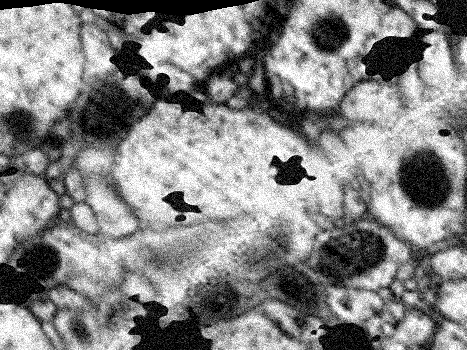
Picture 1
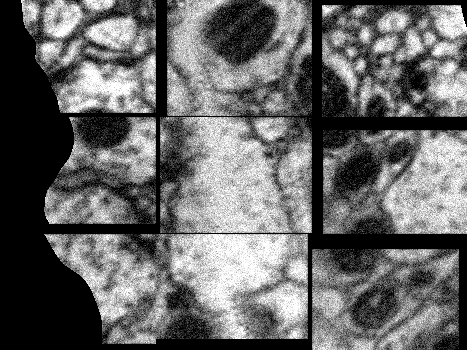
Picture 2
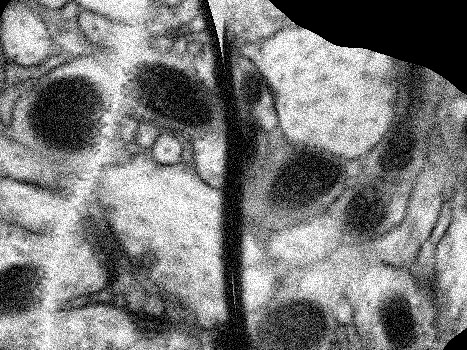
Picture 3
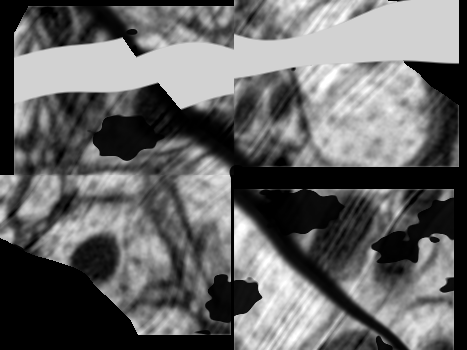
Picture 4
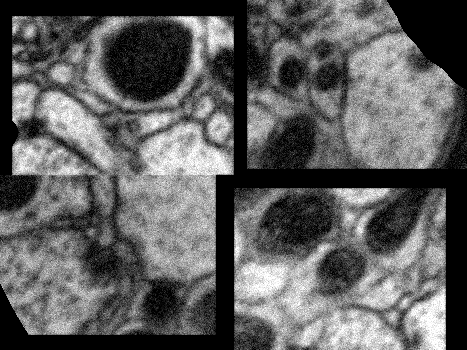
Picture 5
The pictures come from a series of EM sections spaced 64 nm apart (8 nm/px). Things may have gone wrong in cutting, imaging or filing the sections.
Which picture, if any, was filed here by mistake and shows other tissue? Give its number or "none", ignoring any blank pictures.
none

